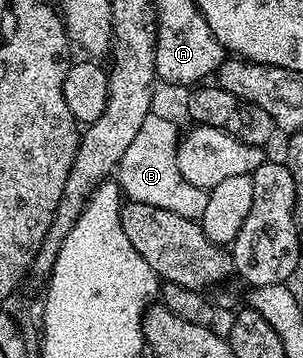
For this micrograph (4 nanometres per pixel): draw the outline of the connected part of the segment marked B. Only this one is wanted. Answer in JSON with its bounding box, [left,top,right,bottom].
[118,113,207,219]

